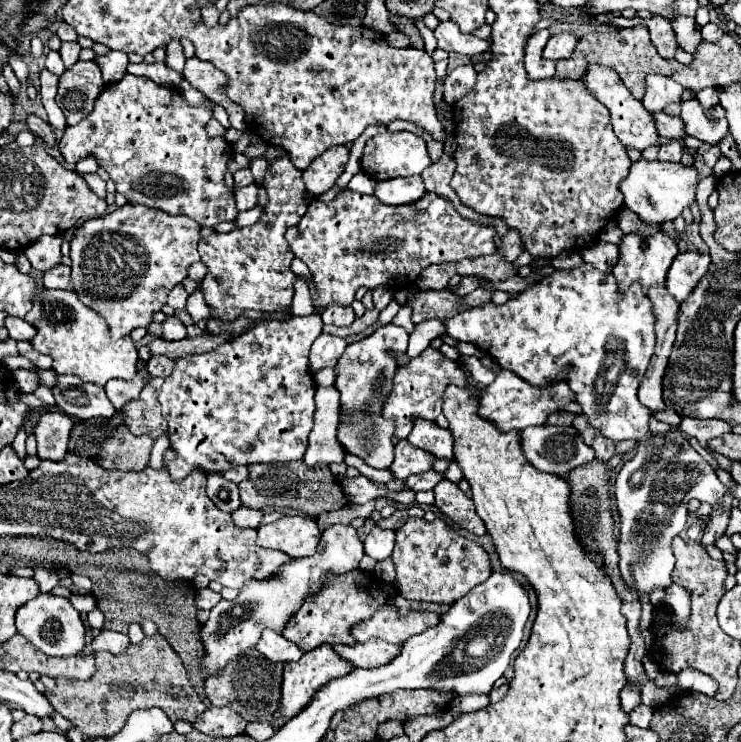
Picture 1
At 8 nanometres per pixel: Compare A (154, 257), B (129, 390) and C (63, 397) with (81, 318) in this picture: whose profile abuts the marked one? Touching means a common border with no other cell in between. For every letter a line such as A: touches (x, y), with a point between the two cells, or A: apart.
A: touches (99, 314)
B: touches (120, 378)
C: touches (81, 379)

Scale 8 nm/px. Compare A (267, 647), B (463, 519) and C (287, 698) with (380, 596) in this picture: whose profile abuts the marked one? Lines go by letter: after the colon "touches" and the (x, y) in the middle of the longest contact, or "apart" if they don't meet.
A: touches (292, 641)
B: apart
C: touches (318, 646)

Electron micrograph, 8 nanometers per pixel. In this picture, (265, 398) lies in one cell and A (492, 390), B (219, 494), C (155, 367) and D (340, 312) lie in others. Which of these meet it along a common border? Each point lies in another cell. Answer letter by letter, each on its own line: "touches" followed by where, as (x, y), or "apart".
A: apart
B: touches (215, 472)
C: touches (171, 369)
D: touches (321, 318)

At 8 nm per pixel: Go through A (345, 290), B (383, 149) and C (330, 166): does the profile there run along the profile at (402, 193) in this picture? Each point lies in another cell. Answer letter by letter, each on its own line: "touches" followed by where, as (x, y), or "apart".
A: touches (397, 204)
B: touches (398, 176)
C: apart

